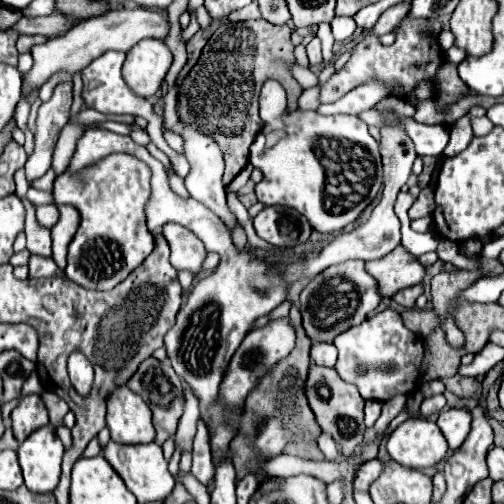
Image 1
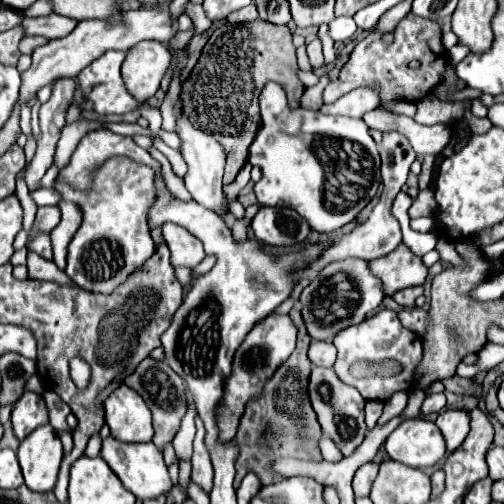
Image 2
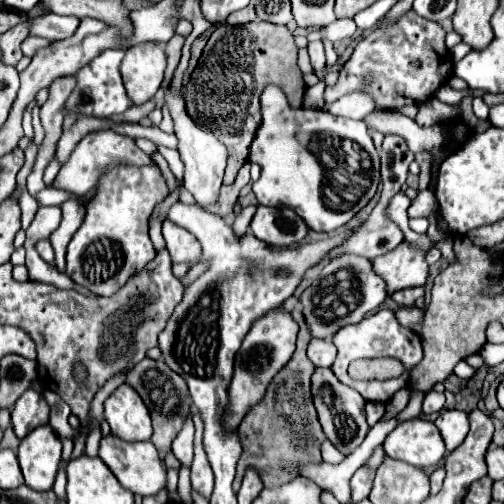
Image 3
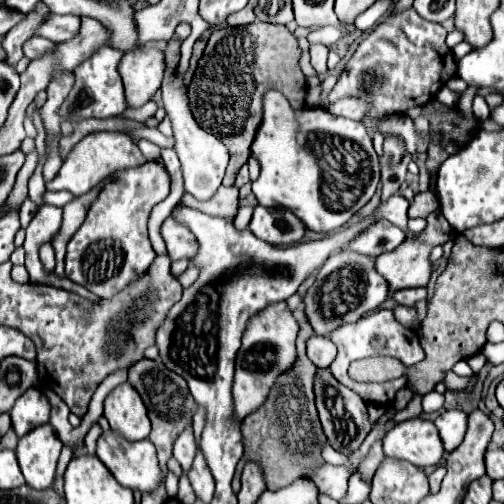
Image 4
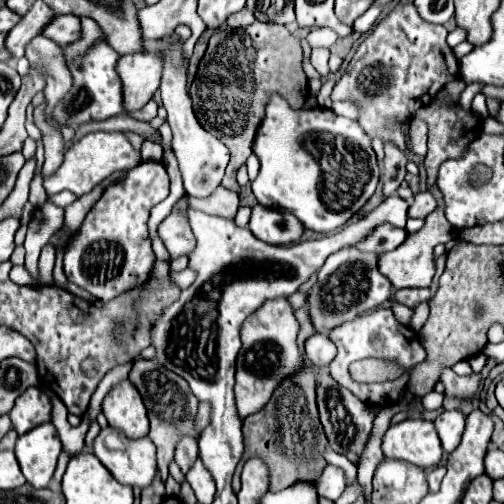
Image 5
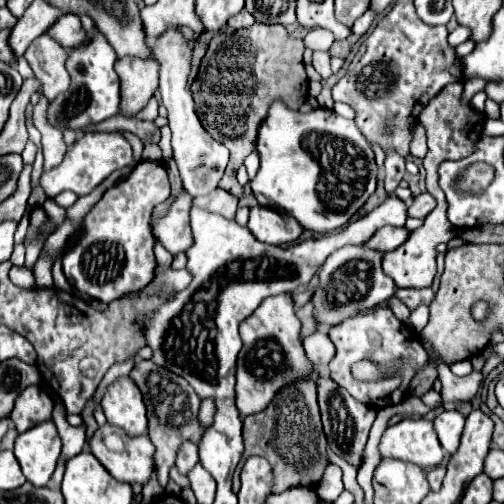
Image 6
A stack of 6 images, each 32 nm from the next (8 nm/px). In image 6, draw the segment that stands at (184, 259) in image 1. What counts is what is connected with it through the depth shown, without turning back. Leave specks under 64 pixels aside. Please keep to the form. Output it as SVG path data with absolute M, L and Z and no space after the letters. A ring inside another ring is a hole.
M182 190L170 204L168 212L154 224L154 236L162 242L162 246L170 254L186 252L186 248L192 246L192 234L190 234L192 200L194 198Z

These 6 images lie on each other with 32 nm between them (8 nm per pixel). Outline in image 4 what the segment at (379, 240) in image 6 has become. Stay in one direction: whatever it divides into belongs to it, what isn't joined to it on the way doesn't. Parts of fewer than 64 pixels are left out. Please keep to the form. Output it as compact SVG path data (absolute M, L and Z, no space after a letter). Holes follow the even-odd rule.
M378 220L376 224L372 224L372 228L368 228L368 232L360 234L356 242L350 244L350 248L360 254L380 256L400 246L404 238L406 234L400 228L396 228L394 224L388 224L388 220Z

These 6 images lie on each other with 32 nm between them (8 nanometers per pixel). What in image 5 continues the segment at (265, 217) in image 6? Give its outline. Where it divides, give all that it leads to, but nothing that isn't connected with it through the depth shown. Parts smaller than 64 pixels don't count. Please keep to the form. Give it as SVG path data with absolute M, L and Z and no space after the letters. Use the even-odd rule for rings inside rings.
M258 204L252 208L250 230L256 238L260 238L266 244L284 246L298 242L304 232L304 226L296 222L296 216L292 216L290 212Z

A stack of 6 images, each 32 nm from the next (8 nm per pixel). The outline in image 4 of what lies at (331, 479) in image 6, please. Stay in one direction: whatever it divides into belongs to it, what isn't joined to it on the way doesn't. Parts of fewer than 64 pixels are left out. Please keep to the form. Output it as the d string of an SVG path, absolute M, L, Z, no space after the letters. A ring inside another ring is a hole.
M324 464L312 474L312 482L318 486L318 490L334 500L344 498L348 488L348 478L350 472L344 466L330 466L330 464Z

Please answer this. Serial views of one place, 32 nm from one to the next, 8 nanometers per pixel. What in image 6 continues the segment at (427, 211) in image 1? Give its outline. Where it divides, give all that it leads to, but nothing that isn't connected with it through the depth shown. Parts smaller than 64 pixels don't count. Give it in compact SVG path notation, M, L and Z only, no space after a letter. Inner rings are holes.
M428 192L418 194L414 198L414 204L408 208L408 216L424 219L436 207L436 204L436 200Z

